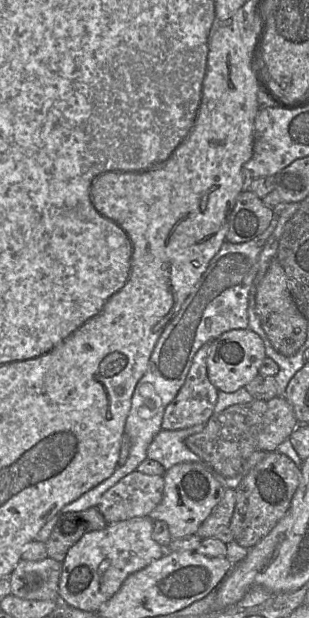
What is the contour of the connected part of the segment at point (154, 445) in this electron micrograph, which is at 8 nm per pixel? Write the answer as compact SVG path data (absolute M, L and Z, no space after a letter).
M274 211L274 218L268 228L253 240L243 243L230 243L225 240L219 252L213 257L206 271L182 304L179 312L167 324L156 341L146 372L134 390L130 412L124 428L124 433L129 437L131 443L125 464L118 466L109 478L61 508L45 523L36 535L35 540L46 543L62 514L96 507L101 496L109 488L126 475L134 472L147 458L160 463L166 471L180 463L203 462L200 457L187 448L185 440L189 436L203 431L205 424L181 430L162 430L163 414L167 405L176 397L184 384L196 352L203 345L210 344L227 331L248 328L247 308L250 288L258 272L260 254L276 228L277 221L278 214Z

